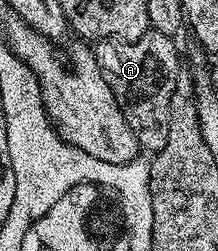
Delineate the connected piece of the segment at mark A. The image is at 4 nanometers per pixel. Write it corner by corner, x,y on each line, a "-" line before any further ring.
153,30
144,33
136,42
119,42
117,40
99,40
92,51
100,70
104,74
104,82
112,86
112,94
132,130
138,139
139,149
153,154
164,150
164,142
168,142
168,106
172,102
172,90
176,90
176,78
180,71
178,65
178,48
171,37

